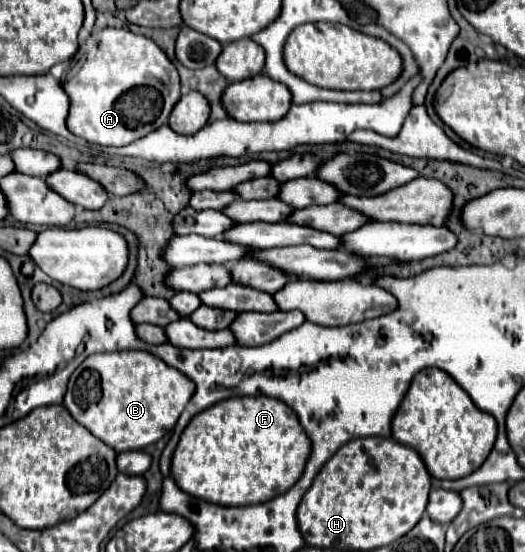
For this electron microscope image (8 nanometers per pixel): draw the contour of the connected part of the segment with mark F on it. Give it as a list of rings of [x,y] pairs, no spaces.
[[[228,398],[212,408],[196,414],[184,428],[172,456],[172,478],[178,488],[204,502],[222,506],[248,506],[270,500],[276,494],[290,490],[304,472],[310,456],[310,440],[304,434],[296,414],[276,398]]]

